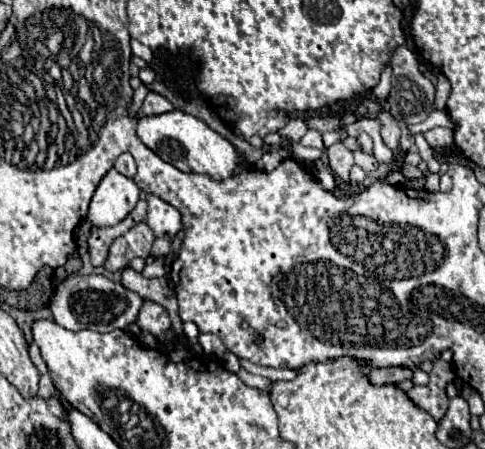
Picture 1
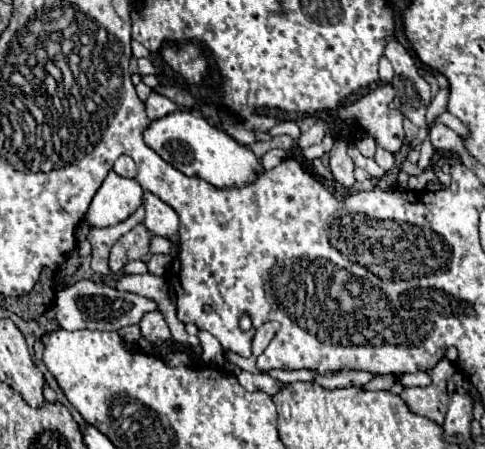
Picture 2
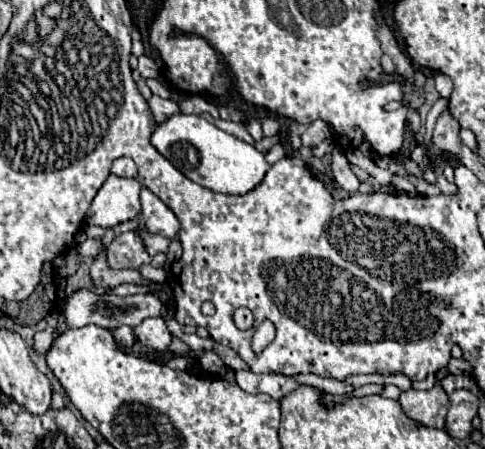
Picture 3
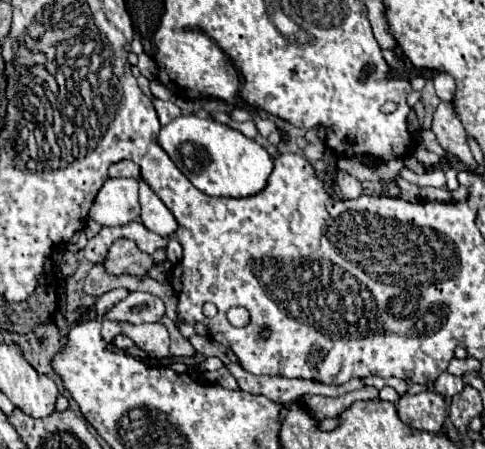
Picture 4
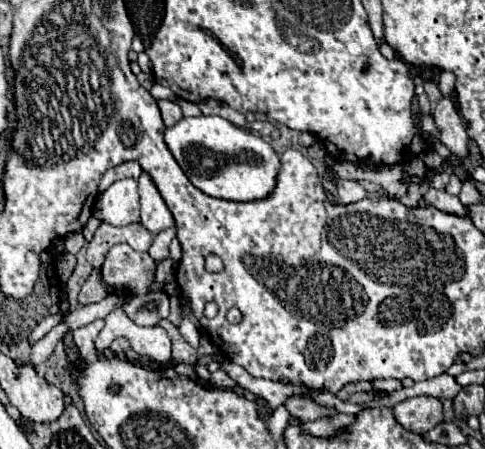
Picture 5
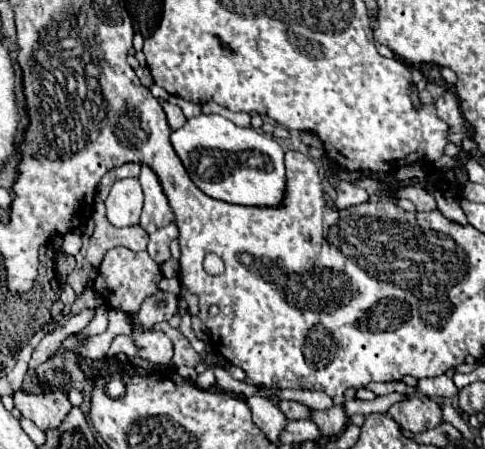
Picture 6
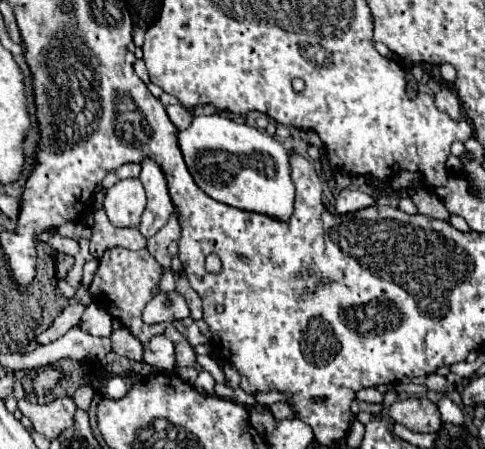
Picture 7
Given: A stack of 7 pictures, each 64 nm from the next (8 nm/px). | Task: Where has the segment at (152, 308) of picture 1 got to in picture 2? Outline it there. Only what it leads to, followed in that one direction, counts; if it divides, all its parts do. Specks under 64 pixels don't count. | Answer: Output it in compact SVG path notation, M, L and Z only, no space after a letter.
M158 310L156 312L150 312L150 314L146 314L142 318L140 330L142 330L142 336L148 342L152 342L152 344L158 342L158 340L162 340L162 342L170 340L170 330L168 330L168 326L164 322L164 316Z

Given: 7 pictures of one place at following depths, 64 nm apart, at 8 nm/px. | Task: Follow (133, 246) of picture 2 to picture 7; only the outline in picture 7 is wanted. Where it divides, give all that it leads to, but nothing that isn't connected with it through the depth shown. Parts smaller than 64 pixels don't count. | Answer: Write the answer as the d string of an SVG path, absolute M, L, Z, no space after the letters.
M110 248L104 252L102 262L94 274L94 280L90 284L90 296L94 302L102 302L102 308L116 318L124 328L128 328L142 344L146 344L152 336L162 334L166 336L174 348L176 348L176 366L194 366L194 348L186 342L186 338L174 328L174 324L162 324L162 326L148 326L142 322L142 310L152 296L158 292L158 282L162 276L160 264L154 260L154 256L144 250L128 250L128 248Z

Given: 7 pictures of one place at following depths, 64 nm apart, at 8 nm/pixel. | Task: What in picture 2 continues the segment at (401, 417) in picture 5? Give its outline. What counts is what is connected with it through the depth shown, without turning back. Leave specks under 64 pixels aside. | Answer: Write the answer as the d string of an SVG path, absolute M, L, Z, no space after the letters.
M442 360L436 364L436 368L430 370L432 384L426 388L406 388L400 398L406 402L406 406L418 414L426 416L438 426L444 424L444 416L448 412L448 392L446 392L446 382L448 378L456 372L450 360Z

